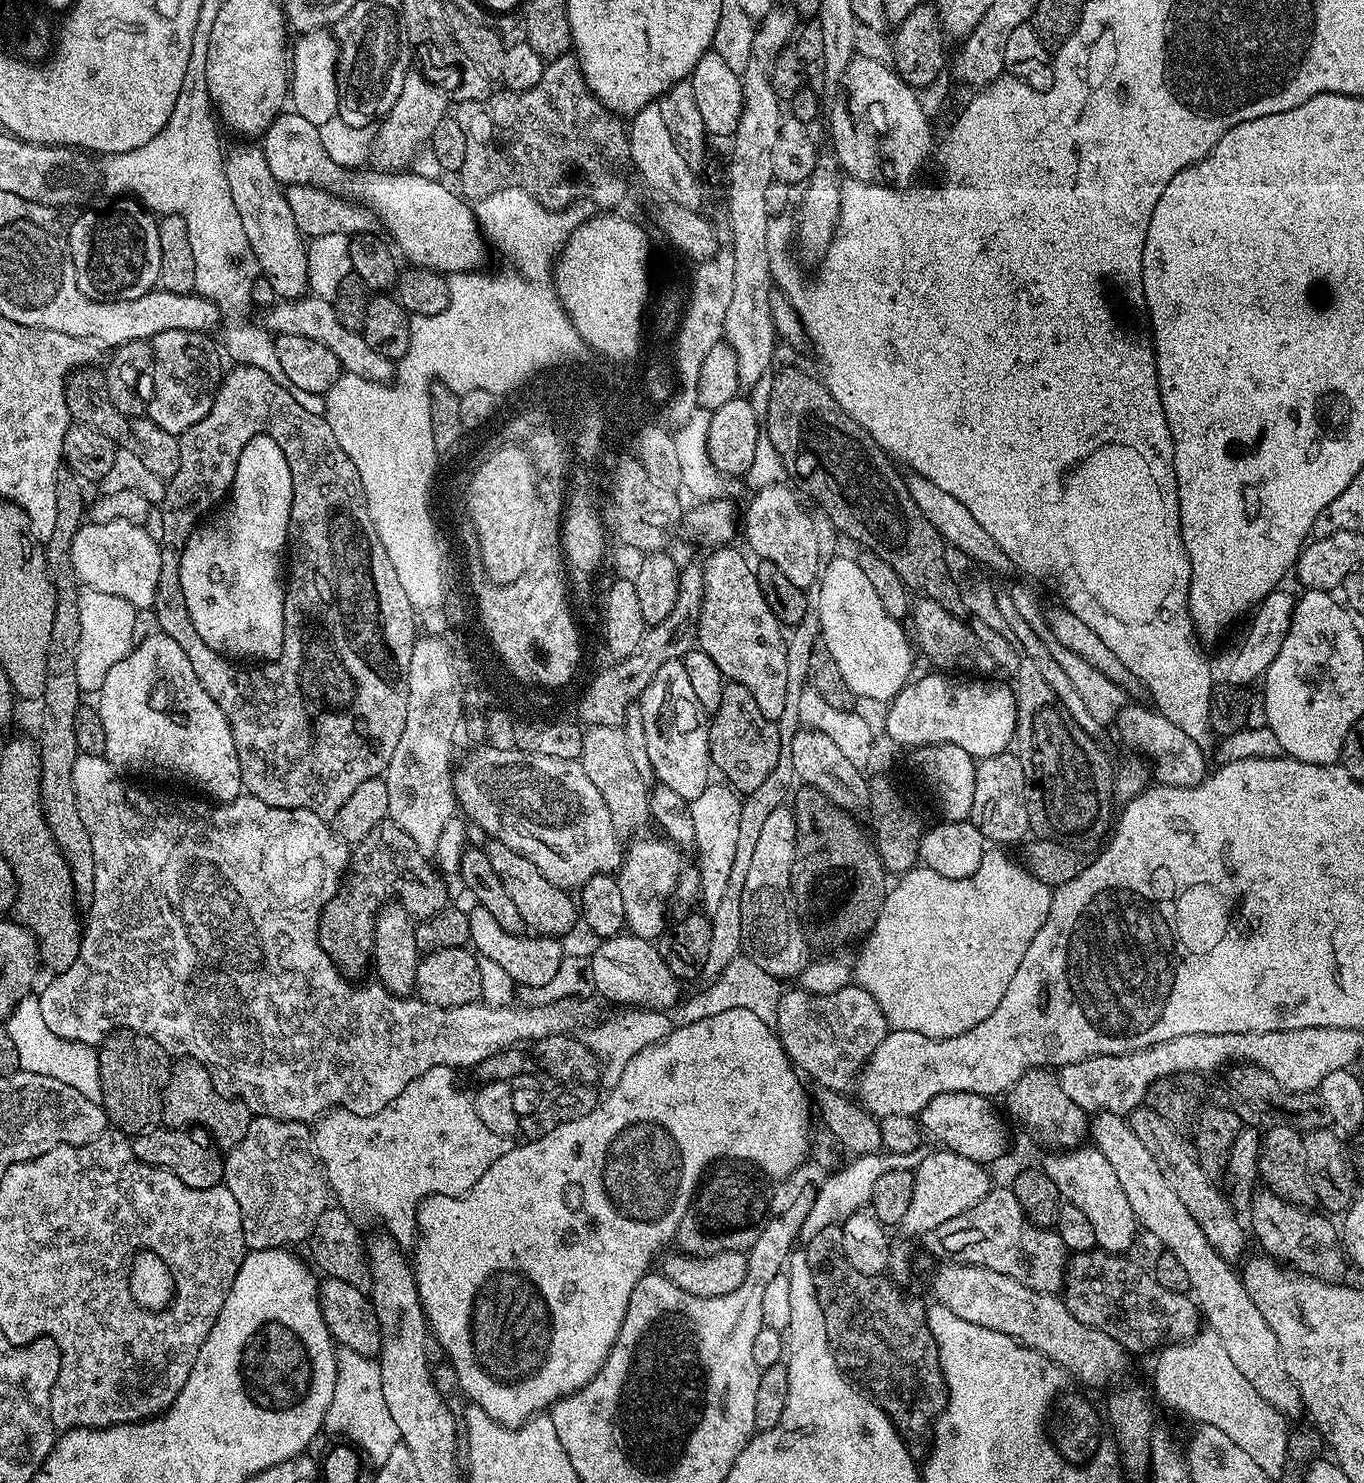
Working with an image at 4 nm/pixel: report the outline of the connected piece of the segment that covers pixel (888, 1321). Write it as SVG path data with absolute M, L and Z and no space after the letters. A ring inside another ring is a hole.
M831 1224L818 1230L814 1238L806 1241L803 1253L814 1278L814 1290L818 1306L822 1306L822 1318L826 1318L826 1338L840 1367L849 1373L861 1372L868 1379L867 1391L871 1399L879 1404L901 1433L918 1434L926 1428L931 1429L936 1417L948 1404L948 1387L944 1381L940 1348L934 1342L934 1334L930 1334L925 1309L919 1308L912 1300L904 1300L903 1294L891 1284L891 1279L855 1268L844 1253L844 1229L841 1225Z

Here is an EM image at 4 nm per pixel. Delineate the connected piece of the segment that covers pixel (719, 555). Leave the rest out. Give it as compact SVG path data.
M713 547L708 561L703 561L704 597L700 625L696 627L698 647L714 658L725 681L746 686L754 694L758 710L778 722L782 710L786 710L788 640L780 620L774 618L770 606L766 606L766 598L762 598L762 590L758 590L756 570L751 563L748 565L749 557L732 547Z

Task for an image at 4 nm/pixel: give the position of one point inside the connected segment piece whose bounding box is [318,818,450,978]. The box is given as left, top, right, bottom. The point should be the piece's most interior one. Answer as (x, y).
(387, 862)

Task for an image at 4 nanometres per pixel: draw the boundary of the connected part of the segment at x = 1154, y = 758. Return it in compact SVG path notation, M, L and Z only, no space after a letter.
M1132 702L1125 703L1114 721L1114 729L1116 728L1117 734L1134 751L1141 752L1141 754L1136 754L1147 761L1150 765L1151 775L1159 783L1166 786L1182 786L1183 788L1201 784L1206 775L1204 752L1173 722L1168 721L1157 710L1148 708L1143 708L1140 704L1132 704Z

